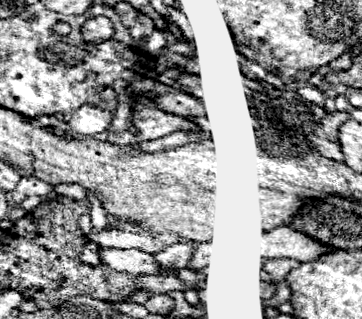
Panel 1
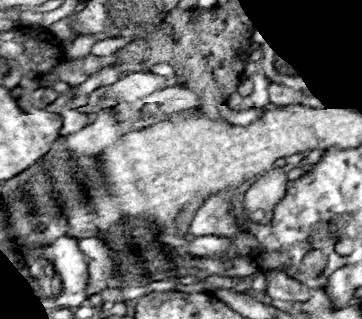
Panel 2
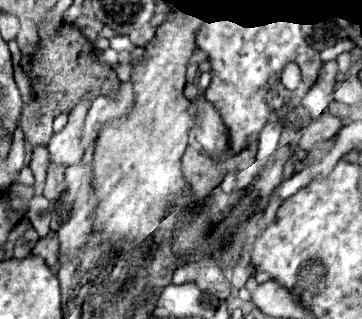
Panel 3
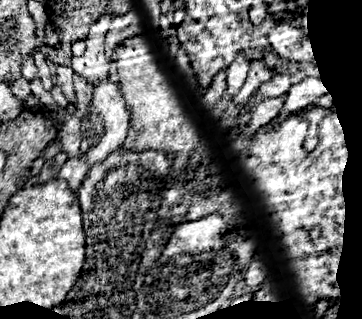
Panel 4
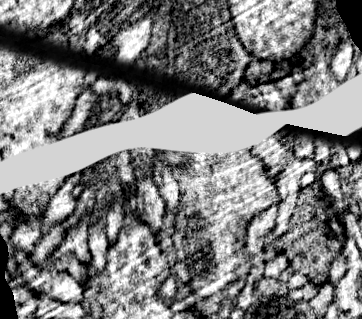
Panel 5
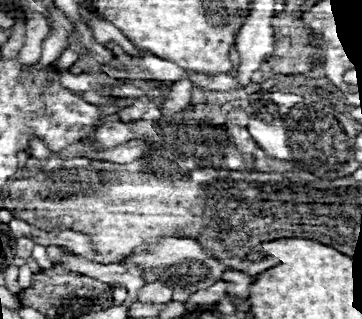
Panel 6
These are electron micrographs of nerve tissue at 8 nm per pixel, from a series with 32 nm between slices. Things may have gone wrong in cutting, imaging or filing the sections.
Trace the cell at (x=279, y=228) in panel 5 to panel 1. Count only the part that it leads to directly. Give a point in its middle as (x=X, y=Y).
(x=124, y=260)

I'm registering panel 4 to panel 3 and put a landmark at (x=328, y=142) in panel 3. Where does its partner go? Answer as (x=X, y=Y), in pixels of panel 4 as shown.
(x=276, y=101)

